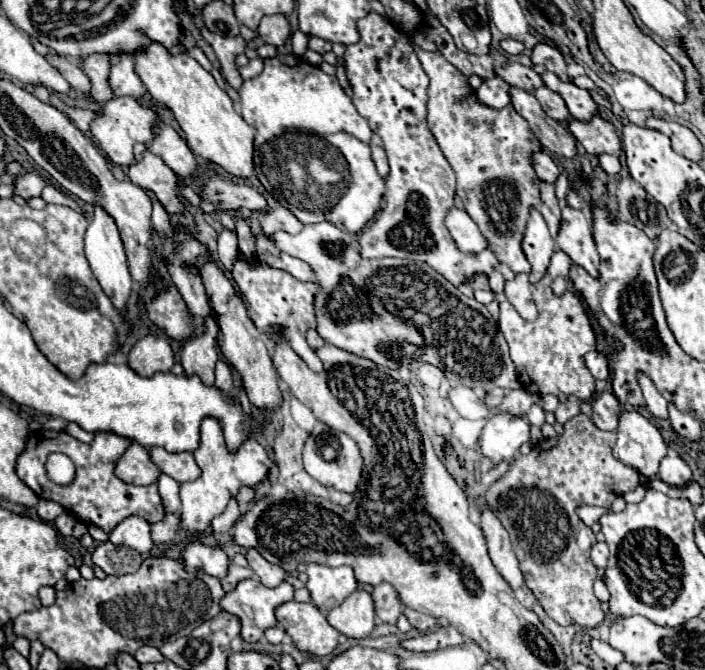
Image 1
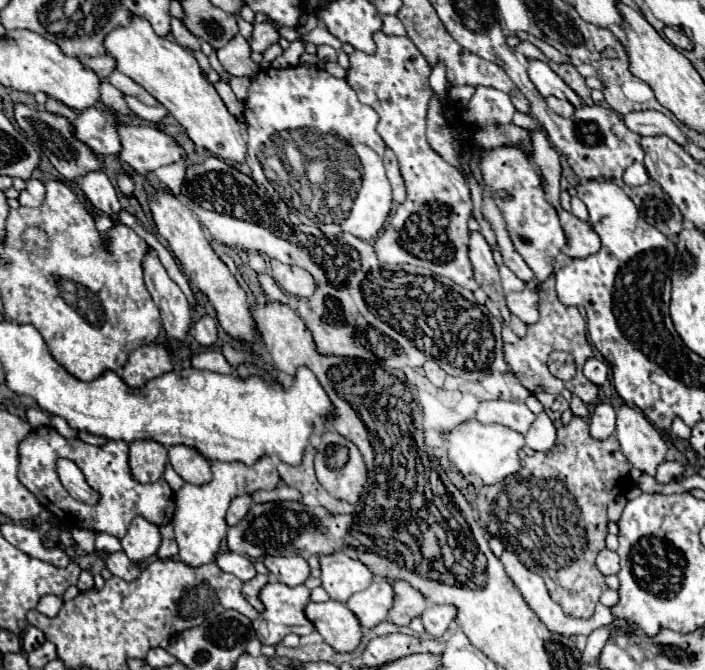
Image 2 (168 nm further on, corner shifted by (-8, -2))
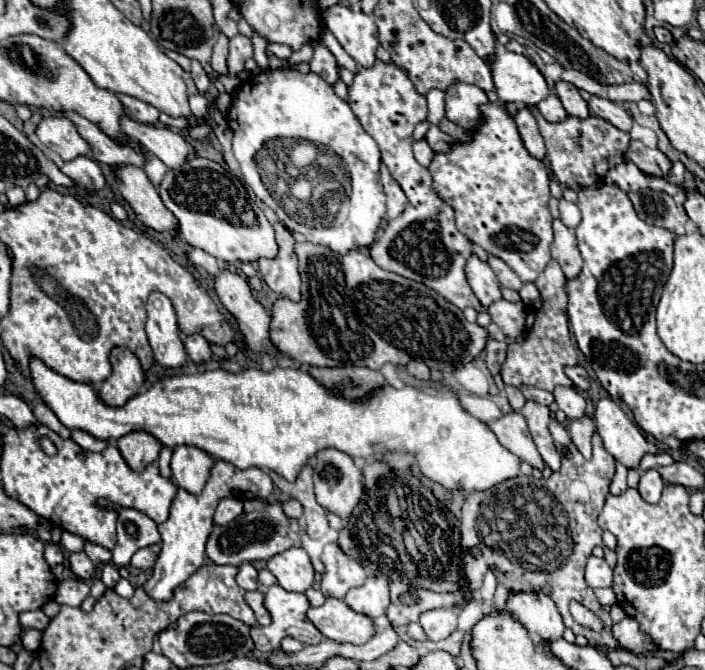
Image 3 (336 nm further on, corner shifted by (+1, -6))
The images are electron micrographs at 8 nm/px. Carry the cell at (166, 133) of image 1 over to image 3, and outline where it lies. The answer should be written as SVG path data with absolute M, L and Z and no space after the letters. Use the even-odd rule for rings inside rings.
M63 113L67 119L71 119L81 137L85 141L89 141L91 151L95 161L105 163L109 167L123 167L123 165L135 165L135 167L143 167L143 151L135 151L133 147L119 147L119 143L115 143L115 139L107 139L107 135L103 135L103 131L99 127L95 127L95 123L83 119L77 113Z

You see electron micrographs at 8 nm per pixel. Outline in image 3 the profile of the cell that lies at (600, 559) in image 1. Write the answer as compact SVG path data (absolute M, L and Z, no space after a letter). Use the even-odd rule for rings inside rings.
M591 555L587 559L587 567L585 567L585 581L589 587L597 589L597 587L611 587L613 581L613 571L607 565L605 559Z

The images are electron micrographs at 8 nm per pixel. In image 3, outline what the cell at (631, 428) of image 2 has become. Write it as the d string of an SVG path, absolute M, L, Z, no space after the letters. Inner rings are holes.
M601 399L597 403L595 425L605 449L627 469L639 469L643 455L657 451L657 447L643 437L641 429L611 399Z

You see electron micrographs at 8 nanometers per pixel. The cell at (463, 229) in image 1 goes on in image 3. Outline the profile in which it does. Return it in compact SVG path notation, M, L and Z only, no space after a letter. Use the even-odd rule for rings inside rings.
M475 253L467 259L465 265L465 275L467 281L475 293L475 297L479 299L479 303L487 309L493 301L501 299L501 291L499 291L499 281L495 279L495 273L491 271L491 267L481 261Z

